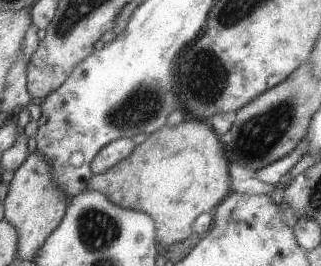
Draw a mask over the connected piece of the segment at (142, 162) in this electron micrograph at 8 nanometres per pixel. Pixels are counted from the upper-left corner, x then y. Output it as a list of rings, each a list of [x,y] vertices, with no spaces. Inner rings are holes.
[[[184,116],[176,125],[164,125],[149,133],[146,139],[134,146],[128,157],[114,163],[109,170],[98,175],[91,175],[86,186],[88,191],[100,191],[106,195],[110,203],[118,207],[130,207],[154,215],[154,223],[158,223],[158,243],[162,245],[176,244],[176,241],[186,239],[192,233],[193,221],[204,211],[212,210],[228,193],[228,165],[222,155],[222,147],[216,135],[210,131],[206,123],[200,119]]]

